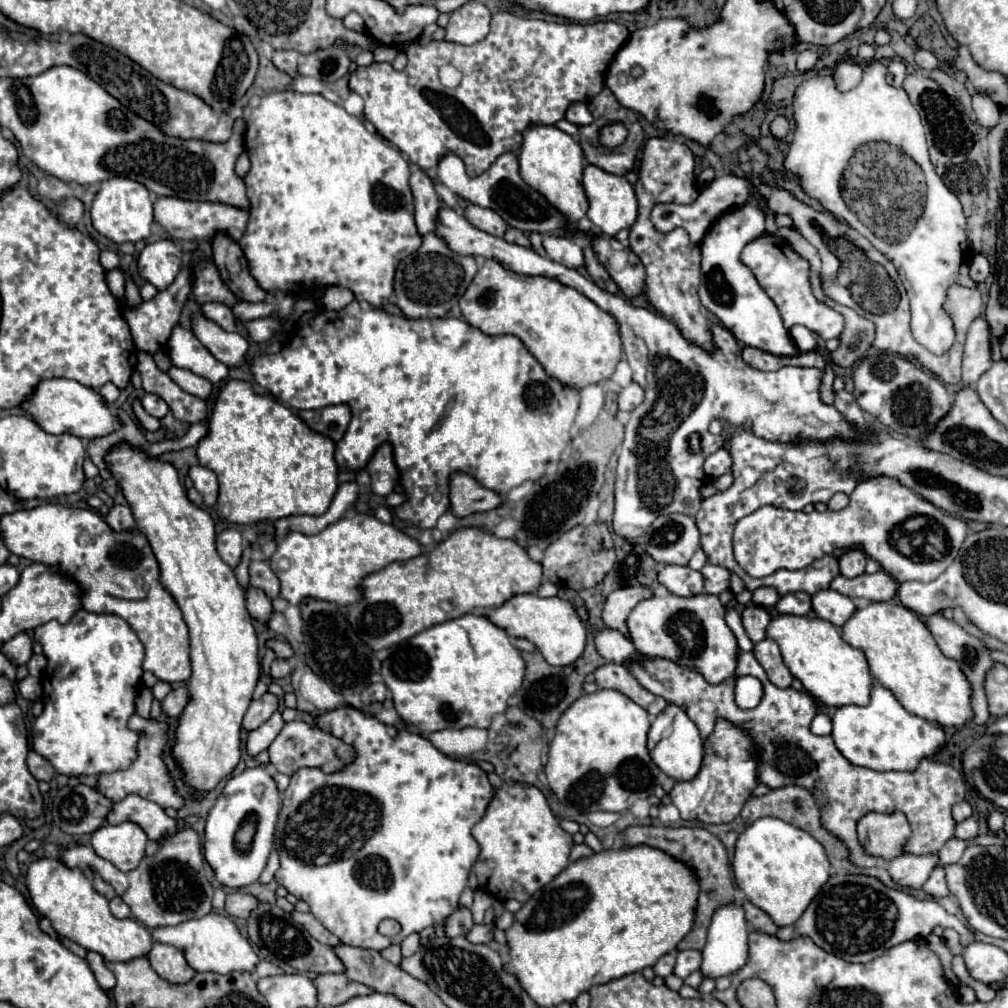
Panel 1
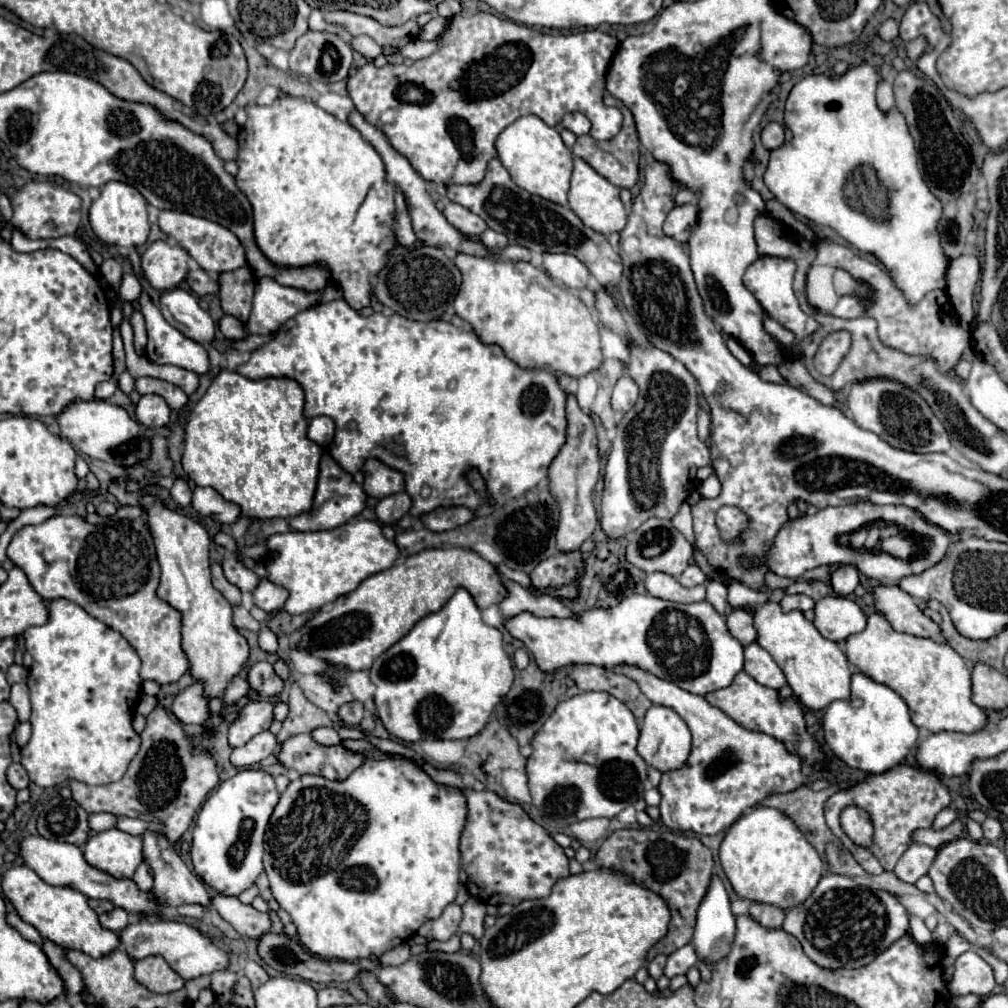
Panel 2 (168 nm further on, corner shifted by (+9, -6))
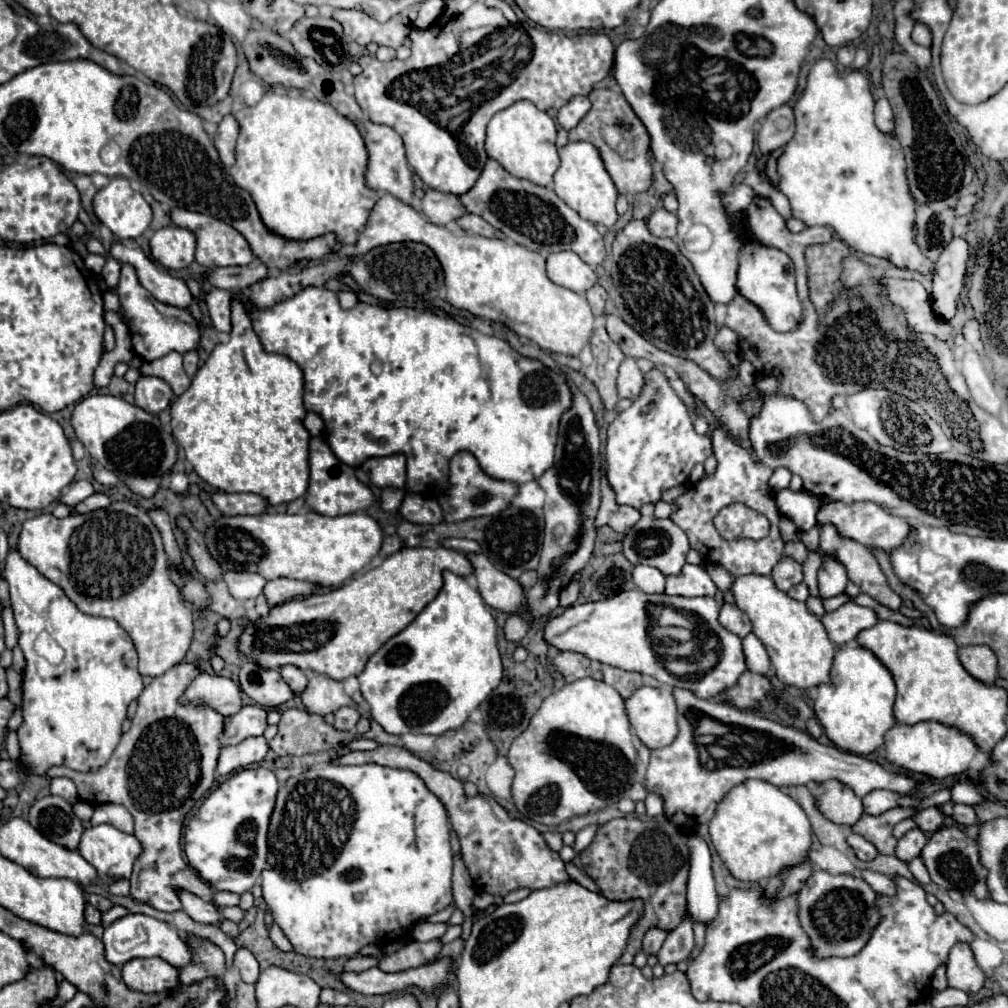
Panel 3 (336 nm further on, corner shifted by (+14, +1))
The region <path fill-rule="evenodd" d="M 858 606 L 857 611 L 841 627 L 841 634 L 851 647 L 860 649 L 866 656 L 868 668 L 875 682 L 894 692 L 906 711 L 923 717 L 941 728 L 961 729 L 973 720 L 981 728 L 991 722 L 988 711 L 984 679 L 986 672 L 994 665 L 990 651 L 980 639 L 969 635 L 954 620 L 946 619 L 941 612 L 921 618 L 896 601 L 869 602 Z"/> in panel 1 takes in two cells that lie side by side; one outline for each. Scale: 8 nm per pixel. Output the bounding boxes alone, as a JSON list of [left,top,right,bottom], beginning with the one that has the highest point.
[[841,601,973,730],[923,612,995,728]]

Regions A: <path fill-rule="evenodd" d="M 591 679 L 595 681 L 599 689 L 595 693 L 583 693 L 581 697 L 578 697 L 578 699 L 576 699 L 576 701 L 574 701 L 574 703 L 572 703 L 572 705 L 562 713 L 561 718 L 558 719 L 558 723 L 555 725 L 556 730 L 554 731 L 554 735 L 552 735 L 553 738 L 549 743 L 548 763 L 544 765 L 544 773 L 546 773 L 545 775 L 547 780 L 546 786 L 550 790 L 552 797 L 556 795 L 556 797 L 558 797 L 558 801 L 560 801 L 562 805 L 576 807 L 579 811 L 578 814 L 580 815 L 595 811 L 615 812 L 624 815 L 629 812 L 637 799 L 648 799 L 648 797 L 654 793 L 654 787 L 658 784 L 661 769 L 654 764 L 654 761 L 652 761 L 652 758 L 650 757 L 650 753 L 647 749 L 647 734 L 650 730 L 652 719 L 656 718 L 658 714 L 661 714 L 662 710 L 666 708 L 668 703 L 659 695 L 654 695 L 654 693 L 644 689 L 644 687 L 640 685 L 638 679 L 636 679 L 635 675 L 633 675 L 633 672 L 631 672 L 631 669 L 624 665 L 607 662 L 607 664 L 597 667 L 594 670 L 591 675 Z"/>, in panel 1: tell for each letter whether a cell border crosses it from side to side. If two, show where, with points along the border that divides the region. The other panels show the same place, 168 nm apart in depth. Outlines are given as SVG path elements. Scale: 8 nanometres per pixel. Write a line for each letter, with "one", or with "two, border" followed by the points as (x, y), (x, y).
A: two, border (599, 689), (614, 688), (619, 690), (637, 702), (651, 719)

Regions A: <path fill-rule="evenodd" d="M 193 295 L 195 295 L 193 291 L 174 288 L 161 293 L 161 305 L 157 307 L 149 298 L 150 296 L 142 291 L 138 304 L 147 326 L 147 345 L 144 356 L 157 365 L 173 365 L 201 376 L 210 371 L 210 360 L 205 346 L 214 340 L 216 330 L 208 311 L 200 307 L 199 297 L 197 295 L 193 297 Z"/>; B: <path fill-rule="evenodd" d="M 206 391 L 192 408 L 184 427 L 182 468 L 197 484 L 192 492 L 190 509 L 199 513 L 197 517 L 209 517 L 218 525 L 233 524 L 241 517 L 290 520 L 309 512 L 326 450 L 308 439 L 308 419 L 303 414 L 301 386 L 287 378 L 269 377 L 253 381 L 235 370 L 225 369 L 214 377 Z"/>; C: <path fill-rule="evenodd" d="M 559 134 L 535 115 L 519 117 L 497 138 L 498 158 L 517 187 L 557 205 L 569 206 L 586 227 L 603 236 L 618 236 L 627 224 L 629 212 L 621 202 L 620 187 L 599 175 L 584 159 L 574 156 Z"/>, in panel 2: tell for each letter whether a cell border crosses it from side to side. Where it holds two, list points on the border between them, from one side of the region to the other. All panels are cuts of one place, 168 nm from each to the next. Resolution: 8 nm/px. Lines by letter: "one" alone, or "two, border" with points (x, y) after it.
A: two, border (159, 307), (162, 316), (167, 321), (181, 333), (204, 346)
B: two, border (197, 486), (210, 486), (214, 488), (226, 500), (234, 503), (239, 508), (240, 517)
C: two, border (574, 156), (567, 194), (568, 205)

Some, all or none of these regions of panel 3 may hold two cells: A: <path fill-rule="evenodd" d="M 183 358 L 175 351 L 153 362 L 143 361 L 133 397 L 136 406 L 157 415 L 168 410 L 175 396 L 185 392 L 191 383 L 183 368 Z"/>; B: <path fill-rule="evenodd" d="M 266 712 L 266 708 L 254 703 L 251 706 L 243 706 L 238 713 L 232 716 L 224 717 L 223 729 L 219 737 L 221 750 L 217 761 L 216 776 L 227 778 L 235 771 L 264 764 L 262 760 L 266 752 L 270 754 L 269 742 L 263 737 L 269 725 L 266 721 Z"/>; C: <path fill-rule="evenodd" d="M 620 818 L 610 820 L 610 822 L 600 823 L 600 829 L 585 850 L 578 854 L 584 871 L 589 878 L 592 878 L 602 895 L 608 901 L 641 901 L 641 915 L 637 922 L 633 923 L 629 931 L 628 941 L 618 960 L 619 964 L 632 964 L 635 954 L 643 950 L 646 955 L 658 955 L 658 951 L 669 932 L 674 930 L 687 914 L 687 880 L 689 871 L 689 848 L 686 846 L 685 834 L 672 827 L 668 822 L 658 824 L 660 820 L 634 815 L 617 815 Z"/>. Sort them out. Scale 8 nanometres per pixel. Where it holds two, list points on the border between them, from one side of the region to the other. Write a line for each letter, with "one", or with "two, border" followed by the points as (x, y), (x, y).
A: two, border (140, 375), (151, 374), (161, 377), (170, 386), (175, 395)
B: two, border (262, 736), (245, 737), (237, 743), (221, 747)
C: two, border (668, 932), (661, 926), (652, 926), (642, 936), (642, 949)

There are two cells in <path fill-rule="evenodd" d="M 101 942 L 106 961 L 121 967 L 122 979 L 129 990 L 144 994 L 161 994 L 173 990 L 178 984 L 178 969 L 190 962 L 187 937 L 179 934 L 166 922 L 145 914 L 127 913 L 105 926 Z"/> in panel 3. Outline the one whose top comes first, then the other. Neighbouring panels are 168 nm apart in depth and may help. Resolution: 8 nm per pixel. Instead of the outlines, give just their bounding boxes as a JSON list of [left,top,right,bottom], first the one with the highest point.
[[101,913,190,968],[121,957,178,994]]

